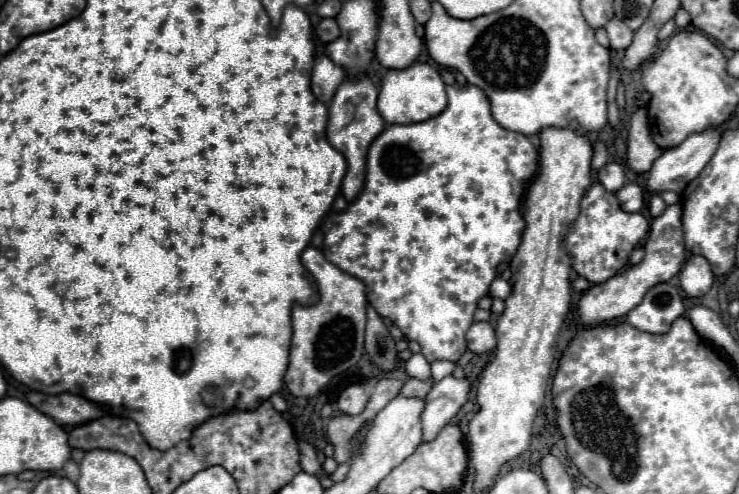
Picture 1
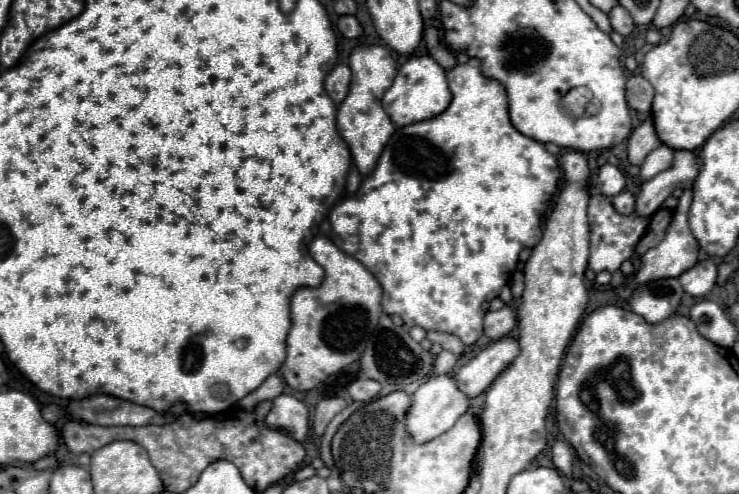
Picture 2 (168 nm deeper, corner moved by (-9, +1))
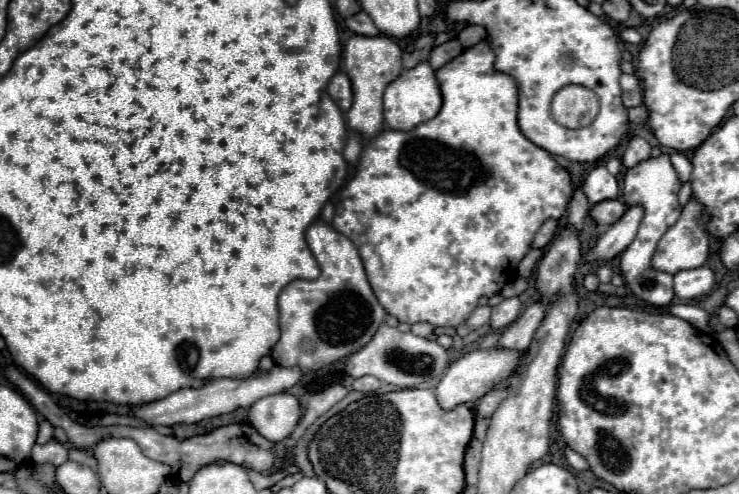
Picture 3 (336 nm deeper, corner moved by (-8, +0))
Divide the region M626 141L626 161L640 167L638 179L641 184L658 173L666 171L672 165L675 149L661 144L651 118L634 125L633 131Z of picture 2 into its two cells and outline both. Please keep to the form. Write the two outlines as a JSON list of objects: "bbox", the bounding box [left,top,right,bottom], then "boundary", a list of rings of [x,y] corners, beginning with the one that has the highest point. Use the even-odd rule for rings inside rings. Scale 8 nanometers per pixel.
[{"bbox":[626,118,661,166],"boundary":[[[647,118],[642,123],[634,125],[633,131],[631,131],[626,141],[626,161],[631,163],[631,165],[637,166],[640,166],[646,160],[646,157],[661,144],[651,118]]]},{"bbox":[639,144,675,184],"boundary":[[[660,144],[654,152],[651,152],[646,160],[640,164],[639,181],[644,184],[652,179],[658,173],[666,171],[672,165],[674,160],[675,149],[671,149],[668,145]]]}]

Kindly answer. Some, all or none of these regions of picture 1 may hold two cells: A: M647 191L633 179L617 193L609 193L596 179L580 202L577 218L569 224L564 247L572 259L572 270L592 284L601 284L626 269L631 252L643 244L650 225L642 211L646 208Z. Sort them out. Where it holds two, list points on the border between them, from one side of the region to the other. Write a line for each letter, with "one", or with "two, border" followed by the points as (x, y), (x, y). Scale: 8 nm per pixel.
A: two, border (616, 193), (617, 201), (623, 209), (629, 212), (639, 211), (641, 213)

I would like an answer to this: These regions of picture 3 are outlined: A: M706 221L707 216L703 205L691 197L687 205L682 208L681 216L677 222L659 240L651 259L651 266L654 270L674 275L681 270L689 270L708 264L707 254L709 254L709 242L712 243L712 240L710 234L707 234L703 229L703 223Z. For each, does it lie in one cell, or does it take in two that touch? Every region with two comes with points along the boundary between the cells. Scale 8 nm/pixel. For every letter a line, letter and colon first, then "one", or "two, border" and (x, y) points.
A: one

